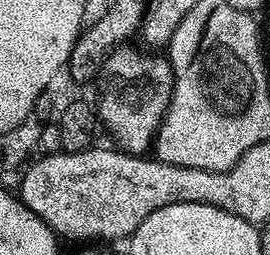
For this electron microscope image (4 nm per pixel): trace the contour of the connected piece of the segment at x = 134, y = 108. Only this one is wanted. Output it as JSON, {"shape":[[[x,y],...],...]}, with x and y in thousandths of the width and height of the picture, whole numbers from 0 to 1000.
{"shape":[[[485,180],[430,188],[389,239],[389,282],[411,294],[411,318],[385,337],[381,365],[367,376],[359,455],[378,498],[385,486],[411,514],[415,541],[430,549],[422,561],[452,592],[530,604],[541,600],[541,580],[548,592],[570,569],[574,522],[589,514],[589,482],[604,475],[633,396],[648,310],[615,216],[563,212],[526,184],[478,184]]]}

